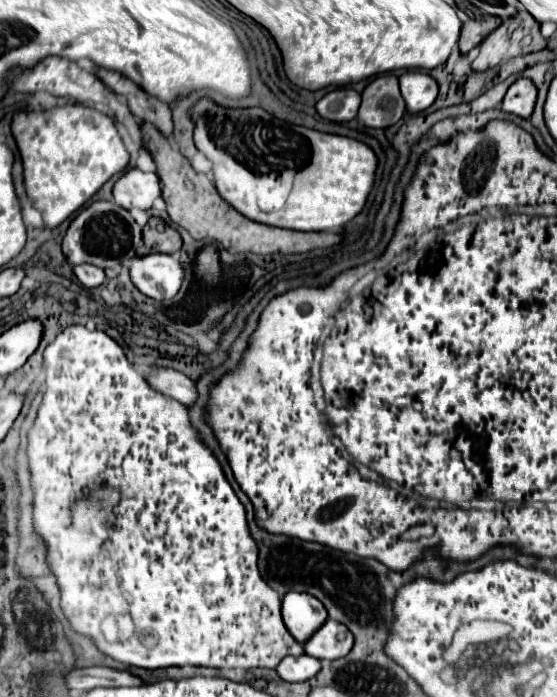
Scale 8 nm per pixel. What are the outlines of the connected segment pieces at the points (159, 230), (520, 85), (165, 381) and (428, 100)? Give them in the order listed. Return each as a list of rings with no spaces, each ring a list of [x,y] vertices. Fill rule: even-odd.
[[[150,218],[144,228],[144,250],[142,254],[162,252],[162,254],[176,254],[182,248],[180,234],[170,228],[162,218]]]
[[[520,78],[518,82],[514,82],[504,100],[502,100],[502,110],[504,112],[510,112],[514,116],[520,116],[520,118],[530,118],[532,110],[534,110],[534,102],[536,102],[536,86],[526,80],[526,78]]]
[[[158,368],[156,376],[146,376],[146,378],[152,384],[152,388],[156,388],[158,392],[182,402],[188,408],[198,400],[196,382],[190,380],[182,372],[176,372],[172,368]]]
[[[406,72],[400,76],[400,90],[406,100],[406,108],[412,114],[418,114],[434,104],[438,96],[438,84],[434,78],[422,72]]]

